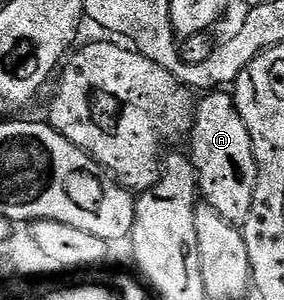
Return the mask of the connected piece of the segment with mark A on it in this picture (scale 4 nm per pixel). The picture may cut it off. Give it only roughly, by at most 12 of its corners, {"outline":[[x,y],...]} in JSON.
{"outline":[[233,93],[194,119],[205,205],[245,223],[258,183],[252,136]]}

